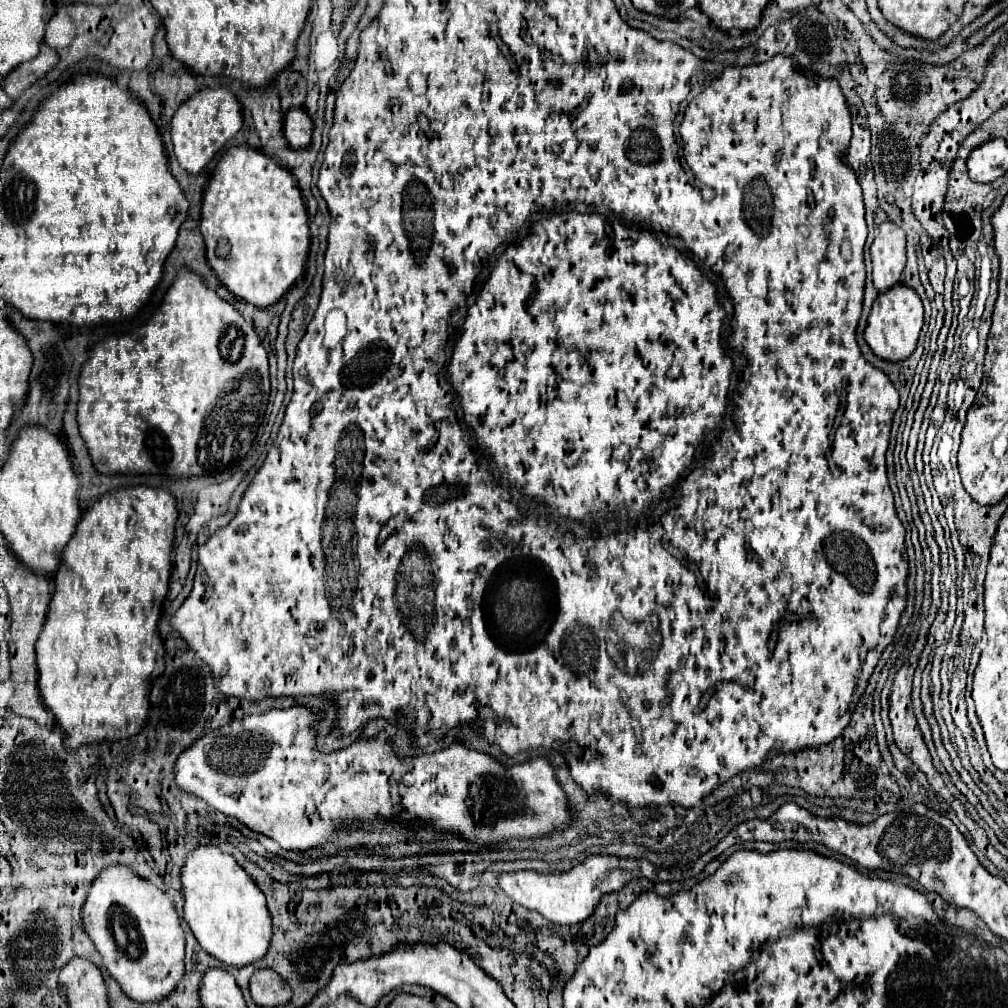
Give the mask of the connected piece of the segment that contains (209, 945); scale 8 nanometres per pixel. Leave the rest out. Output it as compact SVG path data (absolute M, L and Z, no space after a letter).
M215 846L195 848L183 866L181 882L185 894L183 918L205 952L229 966L247 966L267 954L273 936L273 920L265 896L231 854Z

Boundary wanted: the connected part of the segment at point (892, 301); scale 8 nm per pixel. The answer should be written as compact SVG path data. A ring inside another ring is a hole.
M895 284L895 288L889 288L887 292L879 294L877 300L873 302L873 310L869 314L869 322L865 328L865 342L869 344L873 354L879 356L881 360L901 362L909 358L917 348L921 326L923 326L923 304L919 294L905 284Z

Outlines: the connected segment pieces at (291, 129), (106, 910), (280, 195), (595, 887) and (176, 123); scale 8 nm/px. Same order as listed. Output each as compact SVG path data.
M291 108L285 114L283 130L291 148L297 148L297 150L307 148L311 142L311 134L313 134L313 122L309 114L305 112L305 108Z
M109 866L93 882L83 906L87 934L93 938L105 968L117 978L123 992L135 1002L161 1002L167 998L185 976L185 930L181 916L175 910L167 892L145 878L135 876L127 866Z
M247 144L231 148L217 164L213 178L203 196L201 208L201 234L207 246L207 262L217 274L219 282L239 300L249 302L257 308L273 306L283 298L283 294L295 286L295 282L303 276L311 234L309 234L309 218L305 210L305 202L299 186L291 172L281 168L261 150L255 150Z
M589 856L573 870L563 874L539 874L539 872L511 872L499 876L501 890L517 904L543 914L555 924L579 924L593 916L603 894L619 892L629 880L631 870L623 870L627 858L617 856Z
M203 88L179 106L171 120L171 140L175 156L183 170L197 176L213 160L213 156L231 140L241 128L241 106L237 98L225 88Z

